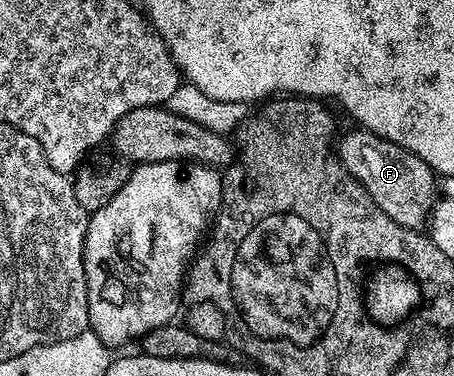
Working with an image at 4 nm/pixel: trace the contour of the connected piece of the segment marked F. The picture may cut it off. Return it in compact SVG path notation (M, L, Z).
M354 130L338 137L337 159L349 173L402 226L422 229L428 223L432 208L437 203L437 173L424 160L417 158L400 144L389 142L366 130Z

